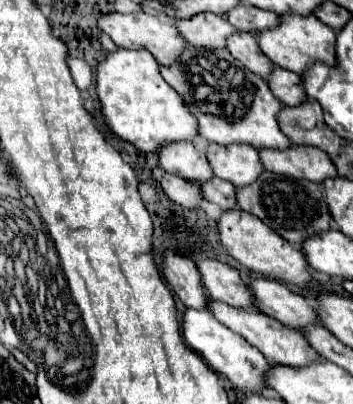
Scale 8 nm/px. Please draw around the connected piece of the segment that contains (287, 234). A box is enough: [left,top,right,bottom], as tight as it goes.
[236,171,334,247]

